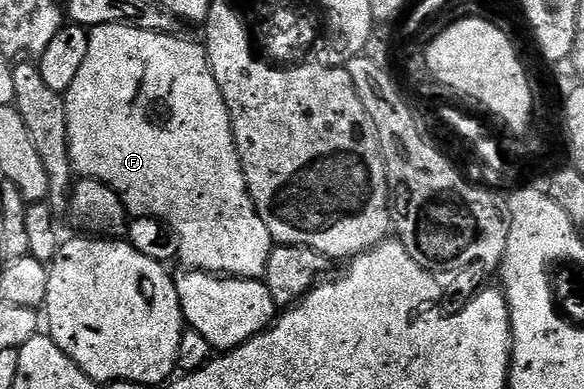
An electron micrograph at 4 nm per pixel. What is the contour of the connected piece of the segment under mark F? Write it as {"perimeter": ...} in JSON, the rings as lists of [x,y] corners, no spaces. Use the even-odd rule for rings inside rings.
{"perimeter":[[[101,25],[89,30],[89,34],[88,59],[84,59],[72,87],[68,87],[64,95],[68,111],[68,143],[73,172],[83,173],[94,181],[103,181],[110,188],[107,190],[113,191],[124,203],[127,214],[134,217],[158,217],[172,226],[180,239],[178,257],[186,264],[183,266],[201,269],[202,272],[211,275],[265,278],[270,252],[274,250],[276,242],[270,236],[268,227],[264,227],[264,219],[260,219],[252,195],[248,191],[246,171],[242,167],[242,156],[236,147],[228,107],[224,103],[224,95],[220,95],[220,87],[216,87],[216,79],[212,75],[205,48],[201,44],[193,45],[190,41],[181,41],[181,36],[178,35],[153,33],[131,25]]]}

